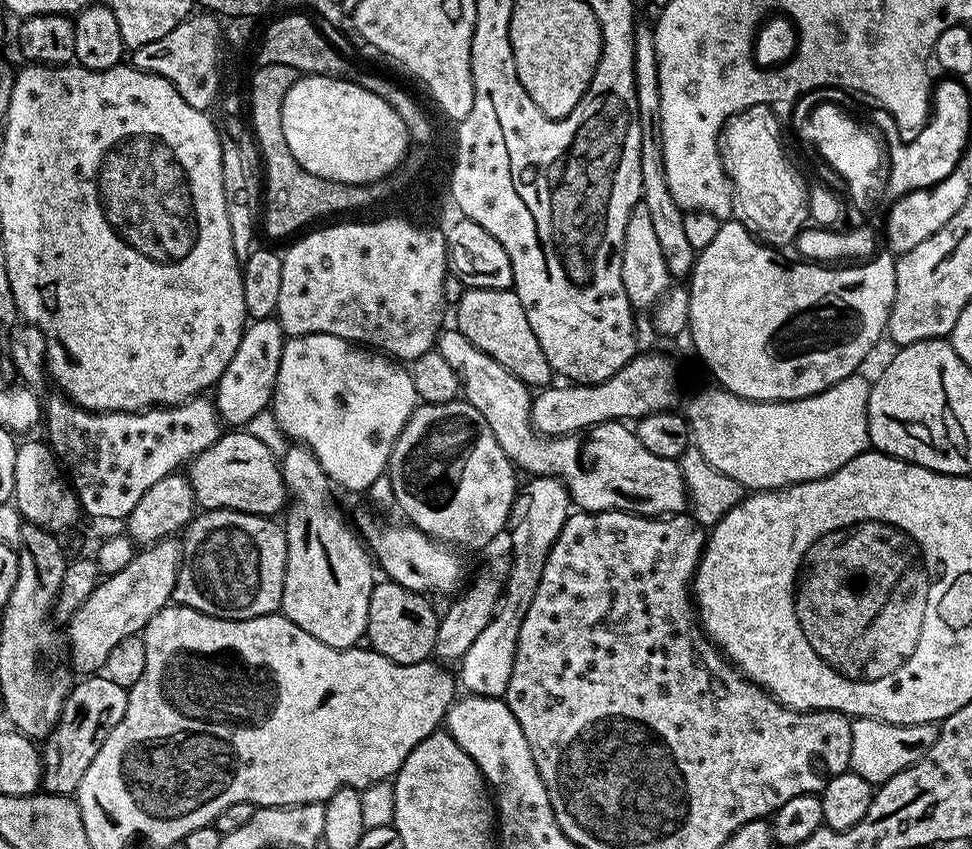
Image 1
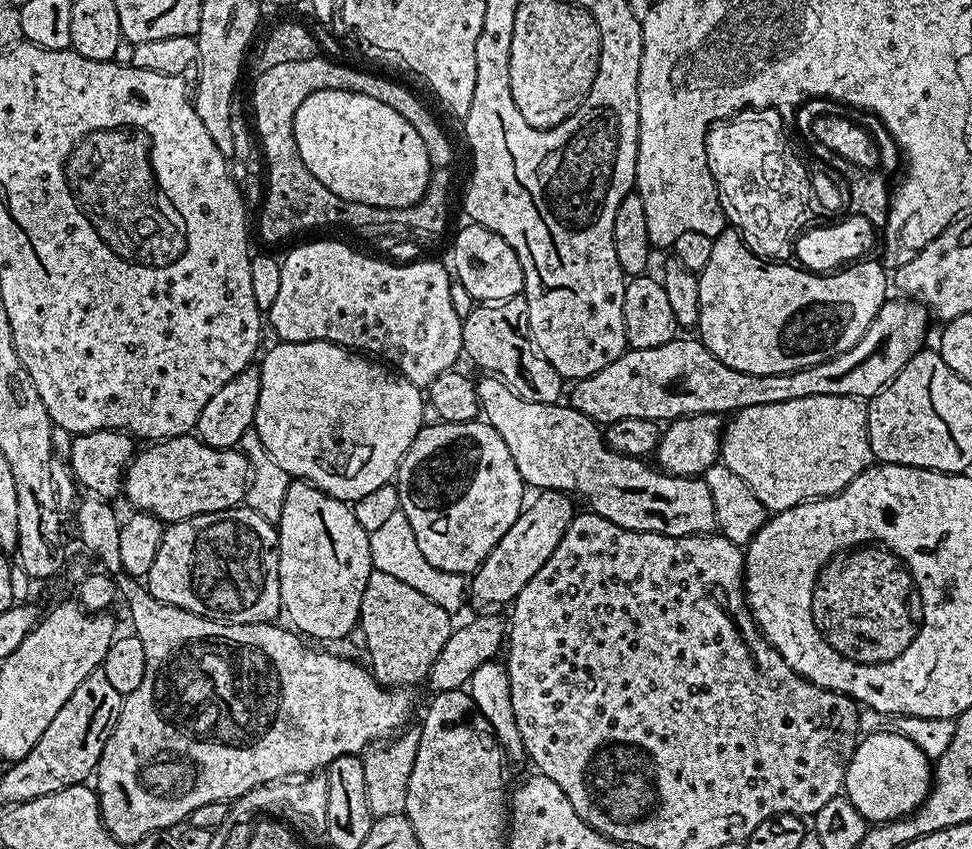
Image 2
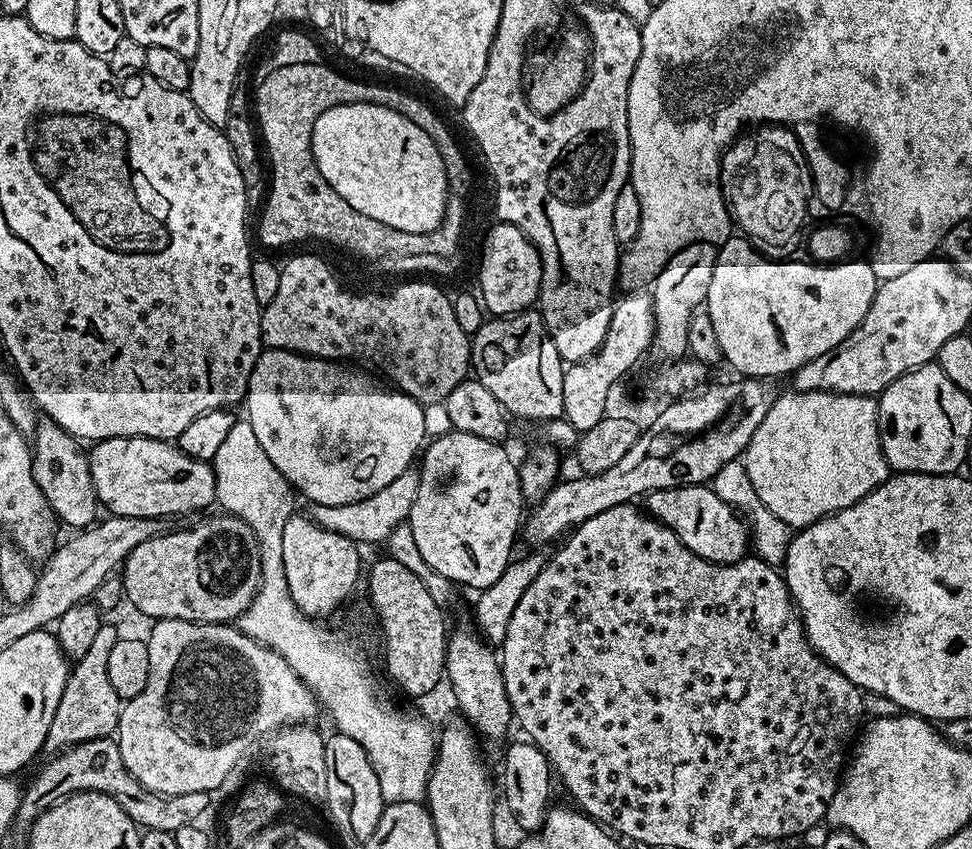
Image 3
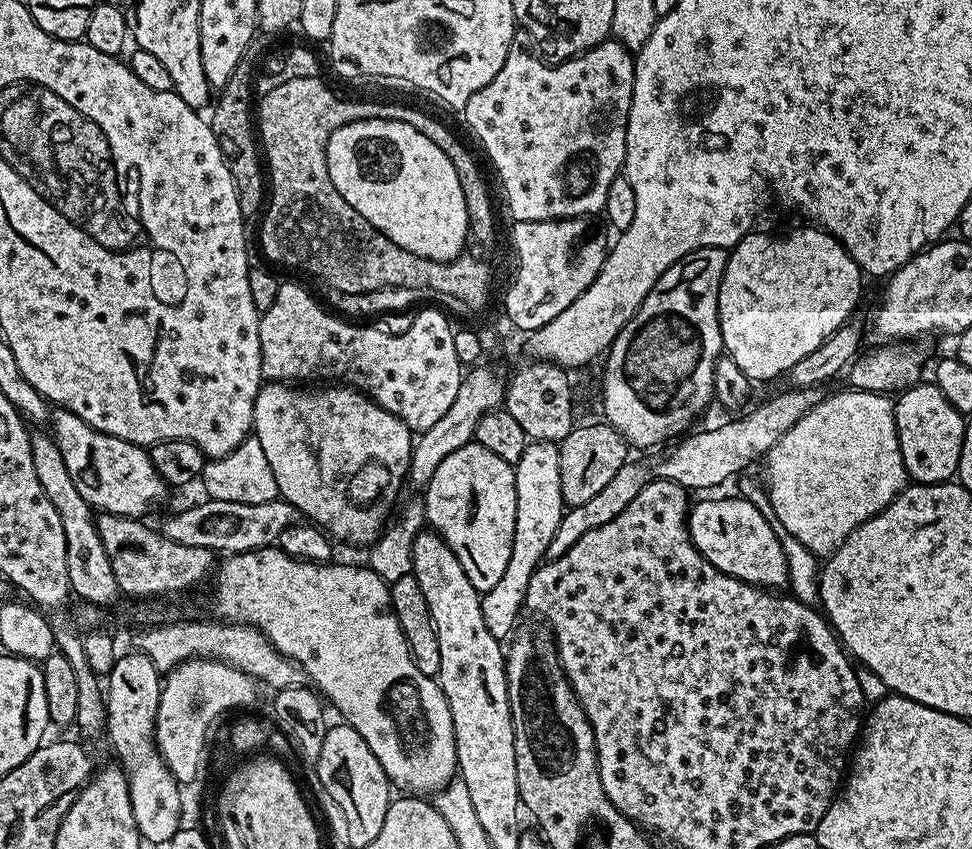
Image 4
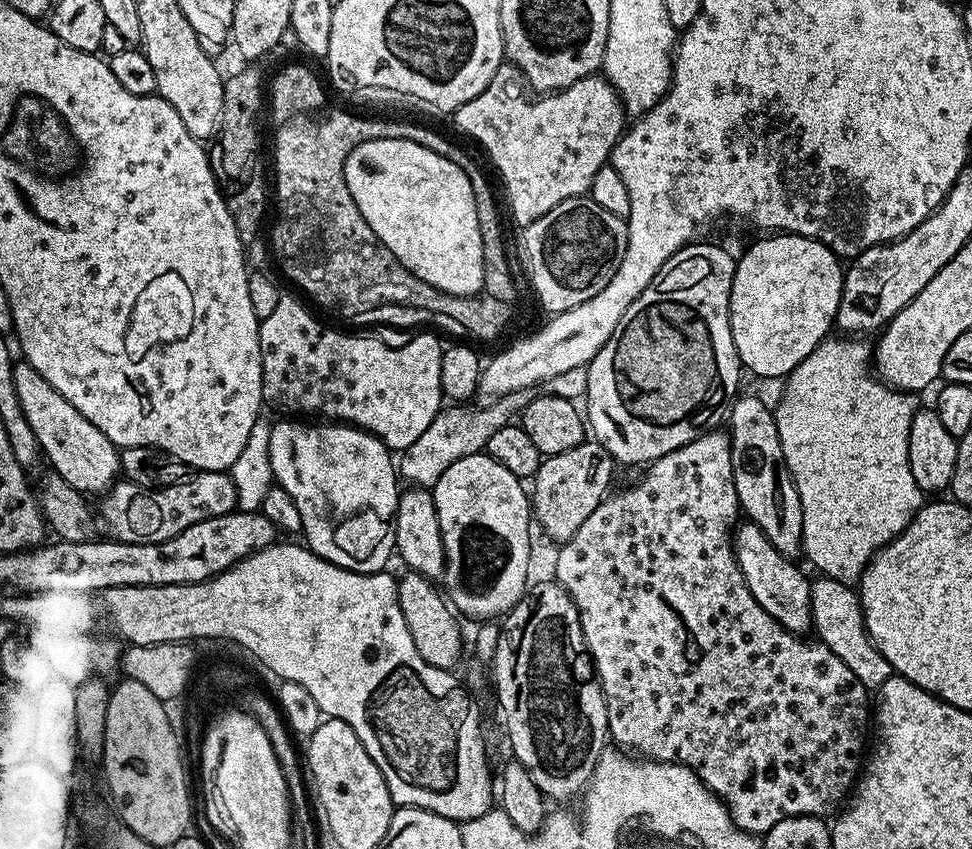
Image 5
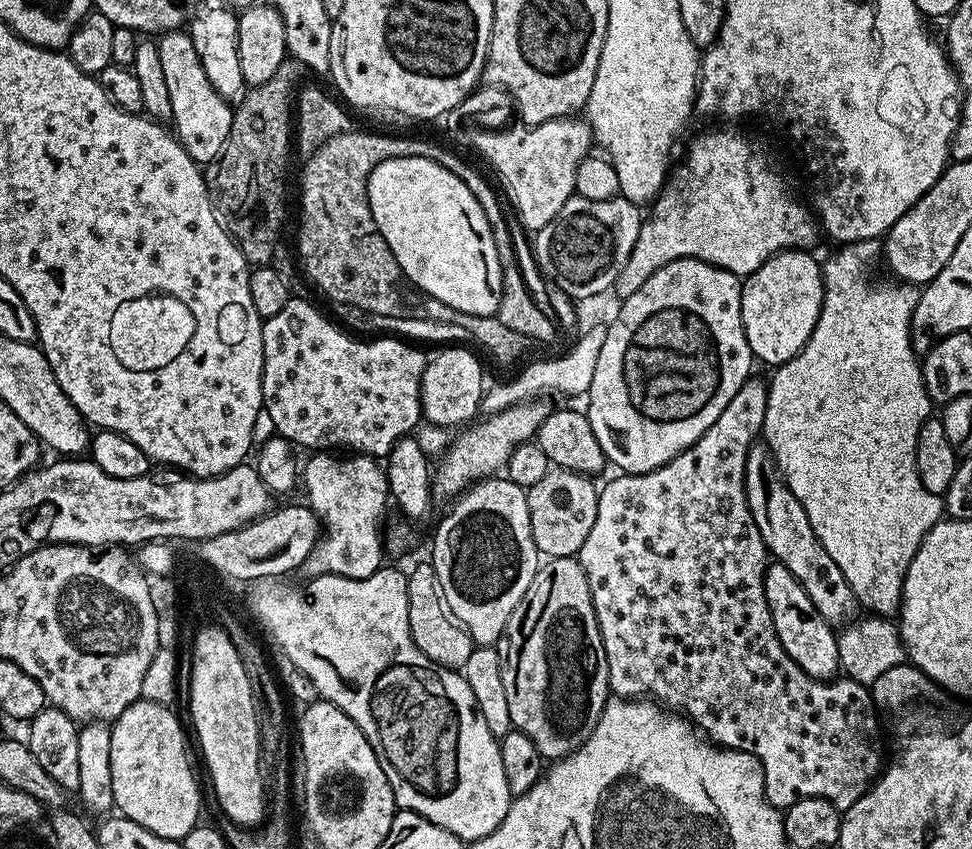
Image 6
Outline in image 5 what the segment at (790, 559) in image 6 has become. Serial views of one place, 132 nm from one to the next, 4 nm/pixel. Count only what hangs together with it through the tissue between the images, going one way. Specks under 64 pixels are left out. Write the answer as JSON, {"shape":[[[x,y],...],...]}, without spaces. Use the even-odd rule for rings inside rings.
{"shape":[[[737,395],[731,401],[731,408],[727,427],[732,446],[734,490],[738,494],[740,511],[751,523],[759,526],[762,534],[770,538],[781,554],[789,558],[799,557],[806,531],[806,510],[784,461],[775,415],[756,396]]]}

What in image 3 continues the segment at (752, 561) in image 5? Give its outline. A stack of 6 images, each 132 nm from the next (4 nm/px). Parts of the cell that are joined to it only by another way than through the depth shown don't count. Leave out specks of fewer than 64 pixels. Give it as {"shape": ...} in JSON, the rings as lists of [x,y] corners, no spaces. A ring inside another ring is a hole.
{"shape":[[[691,484],[685,488],[658,490],[647,493],[647,500],[646,511],[648,515],[666,525],[670,530],[674,530],[674,534],[678,534],[680,541],[690,550],[694,550],[694,554],[698,554],[715,564],[740,564],[747,552],[749,555],[750,529],[745,517],[737,509],[732,508],[726,502],[722,502],[722,498],[718,498],[718,494],[714,494],[714,490],[710,486]]]}

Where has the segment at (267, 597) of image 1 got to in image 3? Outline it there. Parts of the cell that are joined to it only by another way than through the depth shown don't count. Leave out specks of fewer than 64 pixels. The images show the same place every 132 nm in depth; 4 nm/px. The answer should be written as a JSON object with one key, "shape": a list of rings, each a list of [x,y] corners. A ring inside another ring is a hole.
{"shape":[[[219,515],[212,516],[209,520],[198,521],[193,528],[180,528],[177,532],[165,530],[162,535],[150,538],[149,541],[136,546],[122,565],[124,596],[127,603],[132,603],[142,615],[149,616],[149,621],[152,622],[157,620],[195,620],[197,624],[226,624],[237,620],[254,602],[254,596],[260,585],[260,551],[258,550],[258,541],[254,538],[254,530],[250,530],[250,526],[246,526],[246,522],[242,522],[236,516]]]}

